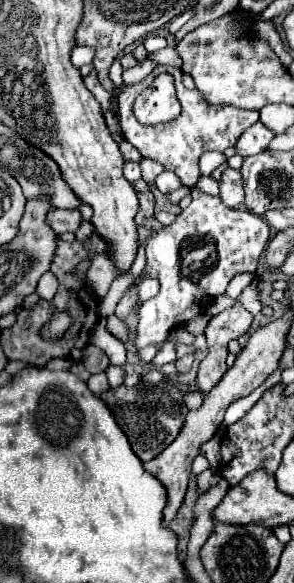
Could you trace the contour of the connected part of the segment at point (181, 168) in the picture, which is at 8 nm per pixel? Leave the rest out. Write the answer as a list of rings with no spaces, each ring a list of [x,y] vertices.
[[[142,81],[134,87],[124,87],[124,91],[118,95],[118,113],[120,113],[120,127],[124,133],[124,139],[132,143],[142,157],[154,159],[160,165],[164,165],[166,171],[172,171],[178,175],[184,187],[194,187],[196,179],[200,177],[198,171],[198,159],[204,151],[224,151],[234,145],[234,139],[242,135],[248,127],[252,127],[258,121],[258,111],[246,111],[236,107],[214,107],[208,105],[202,95],[198,95],[196,89],[186,89],[182,81],[176,81],[176,93],[178,101],[182,103],[182,115],[170,123],[158,123],[158,125],[140,125],[132,113],[132,105],[138,93],[142,93],[146,87],[150,87],[152,81]]]

